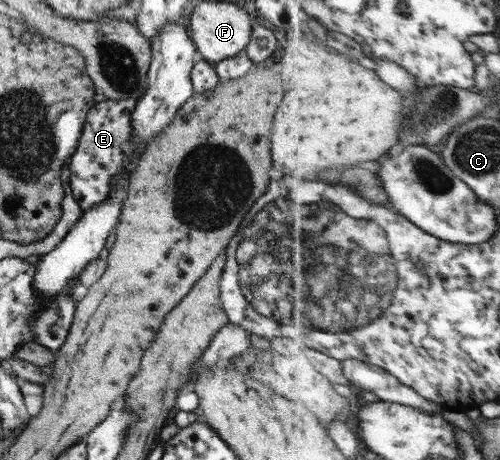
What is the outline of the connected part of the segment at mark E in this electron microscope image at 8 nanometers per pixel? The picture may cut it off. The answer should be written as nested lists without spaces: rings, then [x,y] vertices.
[[[106,99],[94,103],[87,112],[77,146],[67,159],[68,186],[81,213],[100,205],[107,198],[113,176],[125,172],[121,166],[127,162],[127,158],[131,158],[131,161],[136,159],[133,153],[135,144],[130,133],[130,115],[135,105],[133,99]]]

